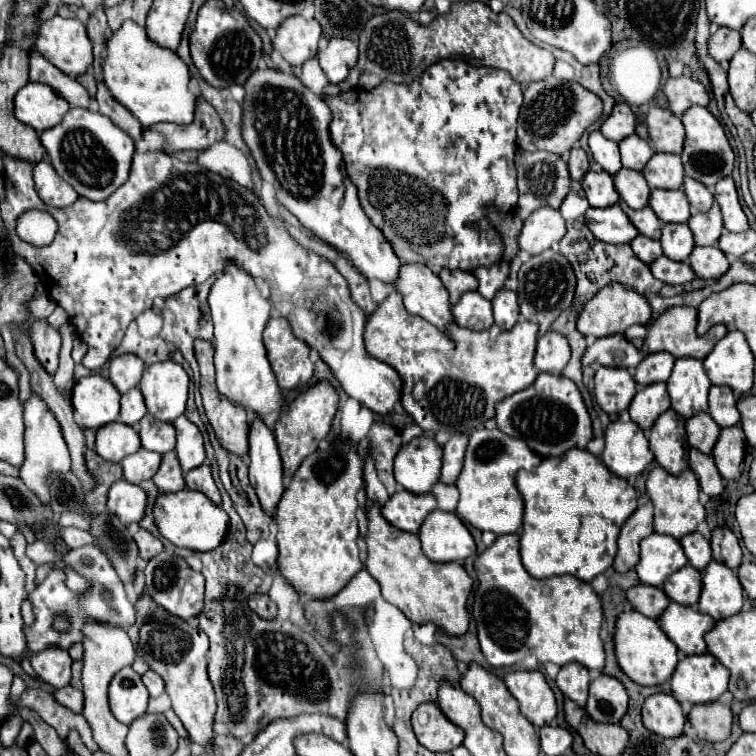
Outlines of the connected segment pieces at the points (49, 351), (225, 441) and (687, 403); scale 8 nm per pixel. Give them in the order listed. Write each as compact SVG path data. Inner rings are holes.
M35 319L31 325L31 341L35 347L35 357L41 361L41 365L55 373L59 349L61 349L61 335L57 329L53 329L47 319Z
M199 341L195 345L195 359L199 363L201 369L201 399L203 399L203 407L205 407L205 415L215 431L215 437L219 439L221 447L225 447L225 451L247 459L249 453L249 419L245 409L235 407L231 401L227 401L223 395L219 395L217 387L215 387L215 367L213 367L213 345L207 341Z
M677 359L671 377L667 379L667 391L671 397L671 407L681 417L689 419L701 411L707 411L707 393L711 381L705 375L703 361L697 359Z

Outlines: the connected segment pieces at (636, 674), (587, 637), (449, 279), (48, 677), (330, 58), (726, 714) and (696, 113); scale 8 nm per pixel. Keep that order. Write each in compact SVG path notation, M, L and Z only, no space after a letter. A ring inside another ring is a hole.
M637 611L621 613L615 625L615 655L619 667L639 685L661 685L671 679L677 667L677 645L661 631L655 619Z
M517 533L497 537L497 541L475 559L475 573L477 573L479 585L473 589L471 613L477 621L481 651L485 655L485 659L489 661L489 665L507 667L507 665L515 665L515 663L523 661L527 655L535 655L539 663L553 661L563 667L563 665L575 661L587 669L603 671L605 651L603 651L603 641L599 637L603 609L601 609L599 595L593 591L593 587L589 583L585 583L577 577L571 577L571 575L549 577L549 579L531 577L525 571L525 567L521 565Z
M441 271L439 273L443 285L449 291L449 299L455 305L463 293L467 291L477 291L477 279L473 273L467 271Z
M49 647L37 655L33 655L29 650L21 655L20 658L14 658L17 662L21 662L23 658L27 657L37 677L47 681L49 685L61 689L61 687L67 687L69 681L71 681L71 657L67 651L63 649L55 649L55 647Z
M329 39L327 49L319 51L319 65L331 83L341 83L357 63L357 43L351 39Z
M713 701L713 703L699 703L693 705L689 713L689 723L693 725L695 733L703 741L721 743L729 739L731 725L733 725L733 713L727 705Z
M689 107L689 111L683 113L681 121L683 121L685 131L687 131L685 147L683 147L683 153L681 153L685 175L697 179L699 183L705 183L705 187L711 189L717 181L731 175L731 171L733 171L733 157L735 155L733 155L733 149L731 149L729 139L725 135L725 129L709 113L707 107Z

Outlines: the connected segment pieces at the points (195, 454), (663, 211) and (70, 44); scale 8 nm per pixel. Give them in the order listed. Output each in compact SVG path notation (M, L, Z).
M177 417L173 421L177 429L177 447L175 453L179 457L179 463L183 467L183 473L203 465L205 461L205 449L203 449L203 437L199 429L187 419L187 417Z
M653 189L649 197L649 207L663 223L687 223L691 217L689 201L685 199L685 193L679 189L677 191Z
M55 15L43 21L39 29L37 51L69 77L87 73L93 63L93 47L79 19Z

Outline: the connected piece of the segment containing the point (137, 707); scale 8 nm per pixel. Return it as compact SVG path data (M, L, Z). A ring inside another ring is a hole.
M123 667L115 673L109 685L109 705L115 719L131 725L131 721L145 713L147 699L149 693L145 691L141 677L131 667Z

